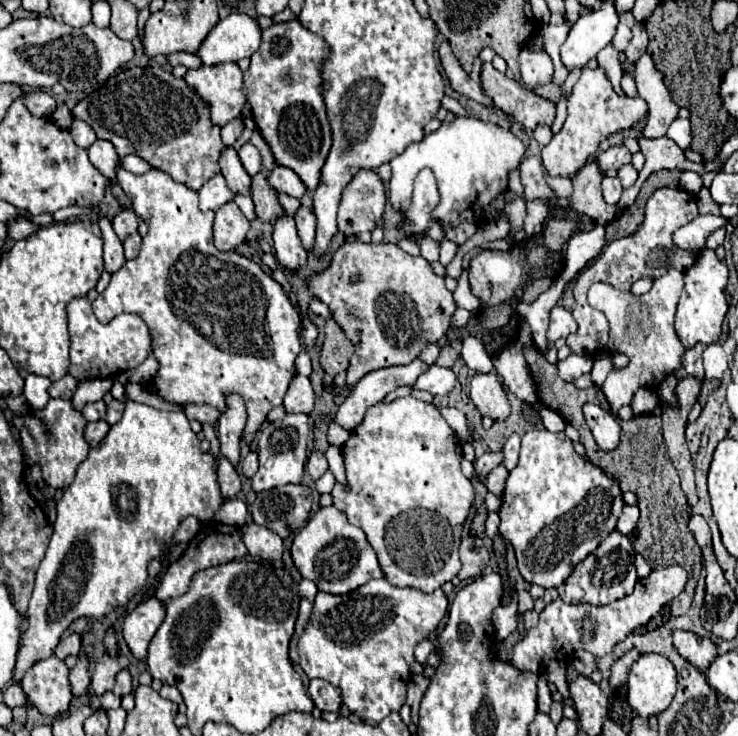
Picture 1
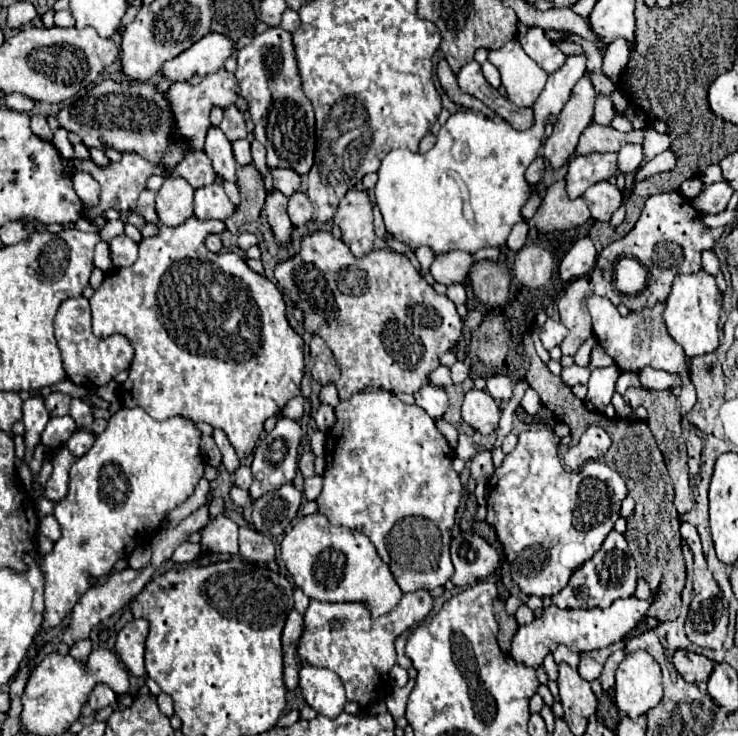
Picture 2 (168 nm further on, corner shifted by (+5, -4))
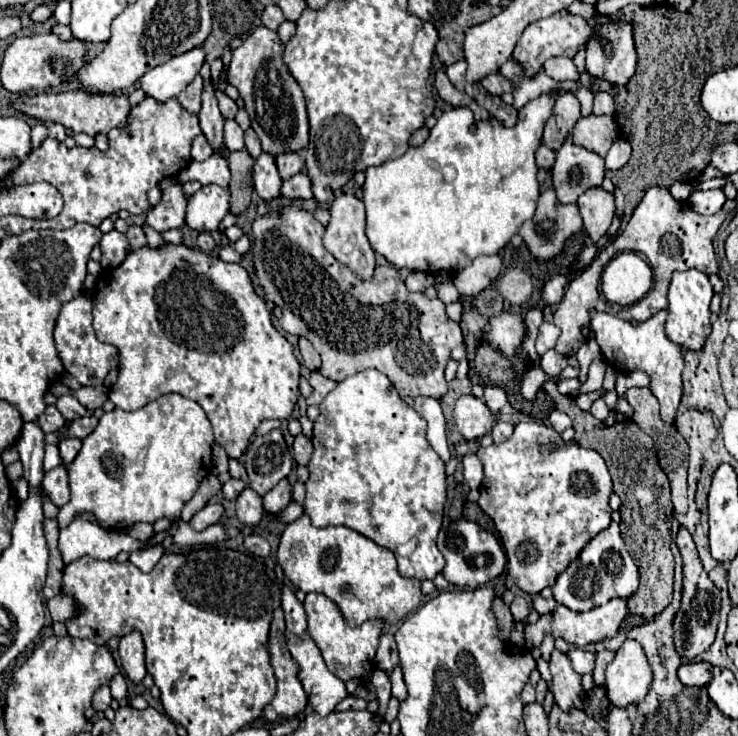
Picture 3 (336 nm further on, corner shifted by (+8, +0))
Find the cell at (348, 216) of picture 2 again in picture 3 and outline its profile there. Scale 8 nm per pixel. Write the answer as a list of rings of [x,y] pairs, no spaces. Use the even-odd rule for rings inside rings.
[[[340,194],[332,206],[330,206],[330,222],[326,226],[326,232],[322,236],[324,248],[344,266],[348,266],[358,278],[370,280],[376,268],[376,256],[370,248],[370,242],[366,238],[366,216],[364,216],[364,204],[354,194]]]

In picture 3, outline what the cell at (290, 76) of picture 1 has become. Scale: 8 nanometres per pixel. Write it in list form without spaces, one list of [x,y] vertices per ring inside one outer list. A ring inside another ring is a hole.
[[[260,26],[242,42],[240,48],[234,50],[228,70],[228,82],[238,88],[252,122],[252,130],[262,142],[262,150],[272,152],[274,156],[298,152],[308,144],[308,114],[304,94],[288,72],[282,52],[284,44],[280,42],[278,34]]]

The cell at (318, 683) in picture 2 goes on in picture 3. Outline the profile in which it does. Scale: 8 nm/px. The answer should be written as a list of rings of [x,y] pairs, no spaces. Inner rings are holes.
[[[282,584],[282,610],[284,610],[284,618],[286,618],[286,642],[288,642],[288,650],[290,650],[292,658],[298,662],[298,666],[300,666],[300,680],[304,684],[304,690],[308,692],[310,704],[312,704],[312,708],[320,716],[328,716],[334,710],[334,706],[348,696],[346,686],[344,686],[344,682],[340,678],[336,678],[326,668],[316,642],[310,638],[310,634],[306,630],[308,626],[306,626],[304,606],[302,606],[302,602],[298,602],[298,598],[294,596],[294,592],[288,586],[284,586],[284,584]]]

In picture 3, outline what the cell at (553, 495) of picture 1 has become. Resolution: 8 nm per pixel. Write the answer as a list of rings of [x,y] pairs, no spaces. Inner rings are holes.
[[[520,422],[506,442],[480,448],[476,456],[484,466],[478,504],[496,524],[508,556],[508,574],[524,592],[540,594],[542,588],[554,586],[556,576],[578,558],[586,542],[612,522],[612,510],[608,504],[612,480],[608,468],[598,452],[582,448],[574,440],[566,442],[556,430],[536,422]]]

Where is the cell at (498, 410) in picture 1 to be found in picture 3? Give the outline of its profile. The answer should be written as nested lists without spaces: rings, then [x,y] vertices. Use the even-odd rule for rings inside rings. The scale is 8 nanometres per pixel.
[[[468,394],[456,400],[454,422],[464,440],[480,440],[492,430],[494,418],[484,400]]]

